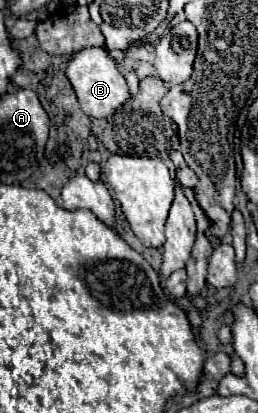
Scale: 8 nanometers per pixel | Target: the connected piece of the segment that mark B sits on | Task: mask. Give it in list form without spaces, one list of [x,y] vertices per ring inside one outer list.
[[[84,48],[80,52],[76,52],[68,66],[66,66],[66,76],[78,96],[80,108],[84,110],[84,114],[88,114],[90,118],[106,118],[112,116],[116,112],[116,108],[120,104],[124,104],[128,100],[128,86],[124,76],[118,72],[118,66],[114,62],[114,58],[108,54],[106,48]]]

